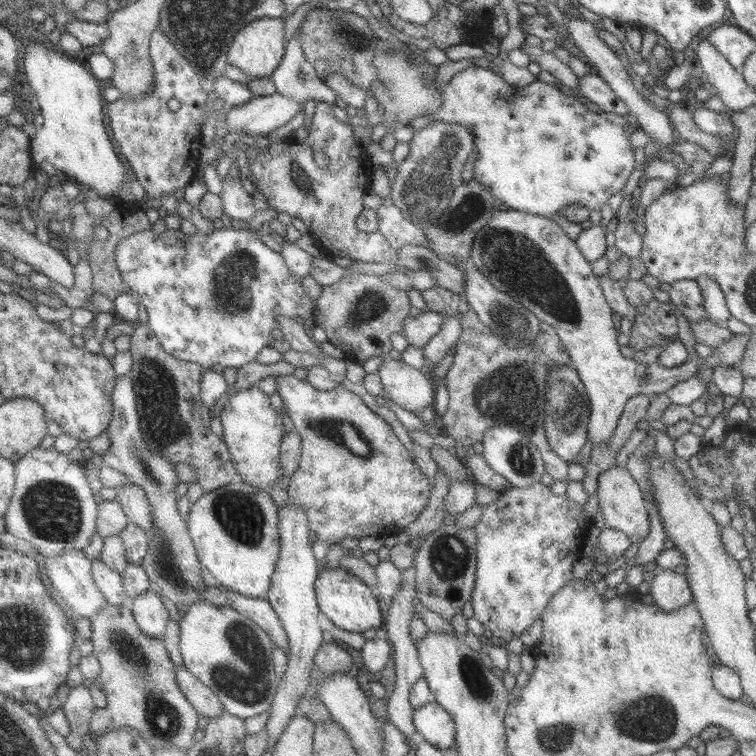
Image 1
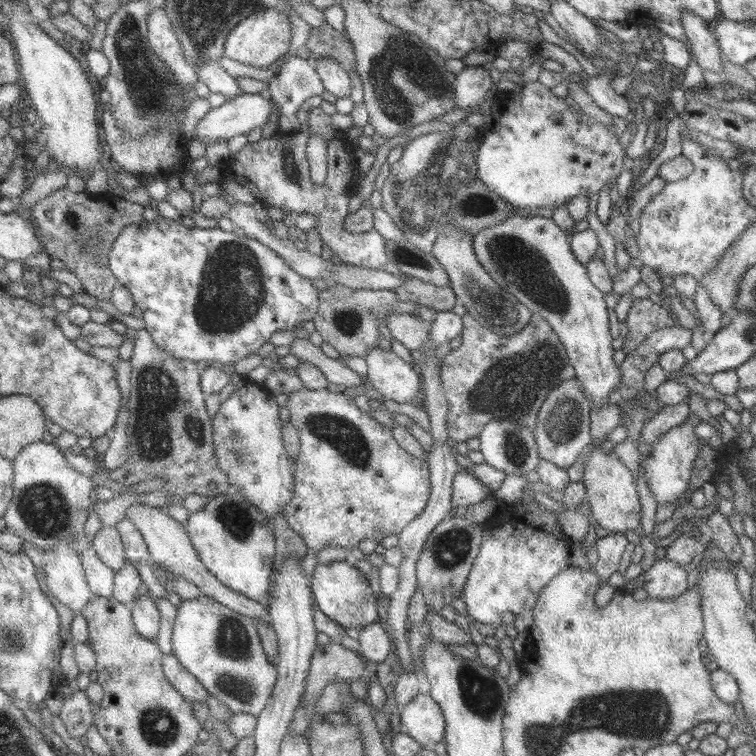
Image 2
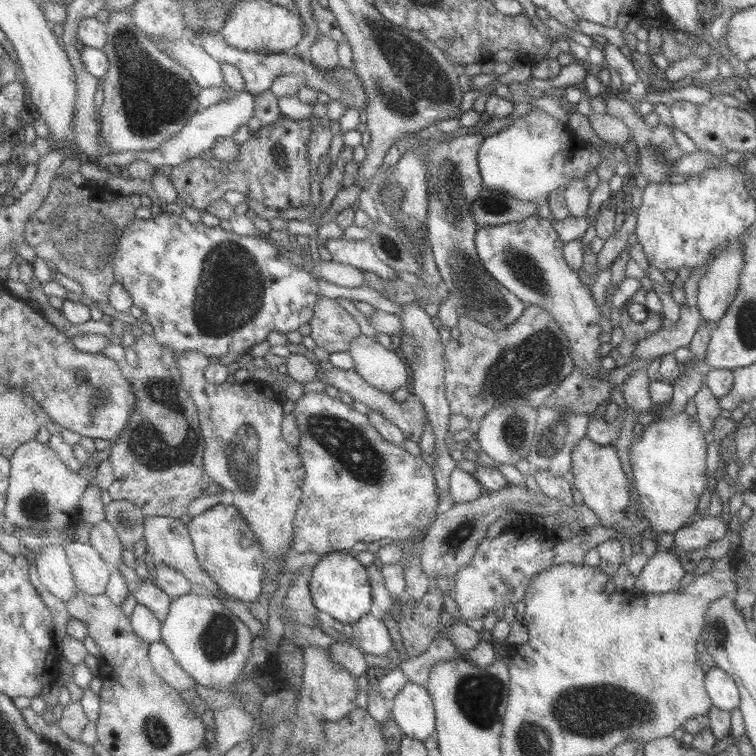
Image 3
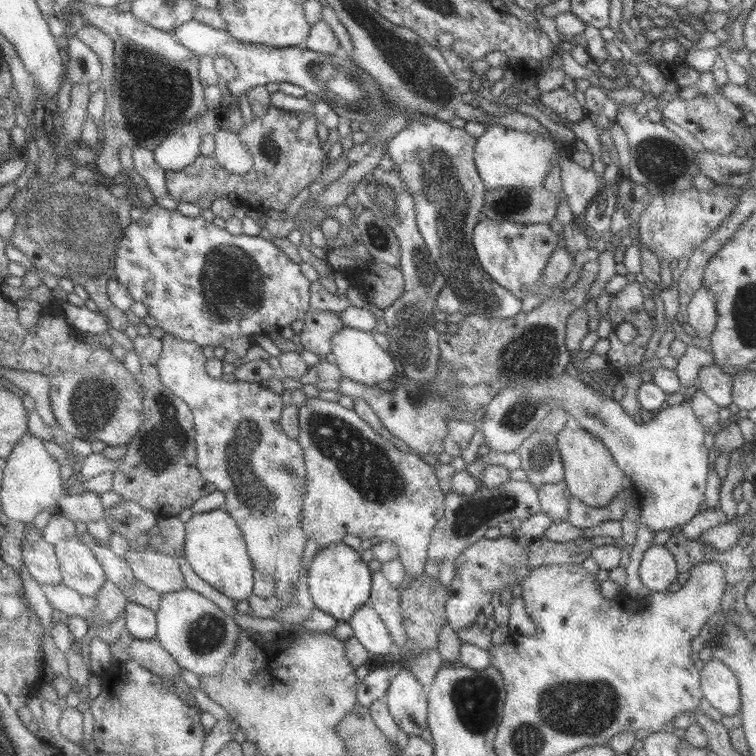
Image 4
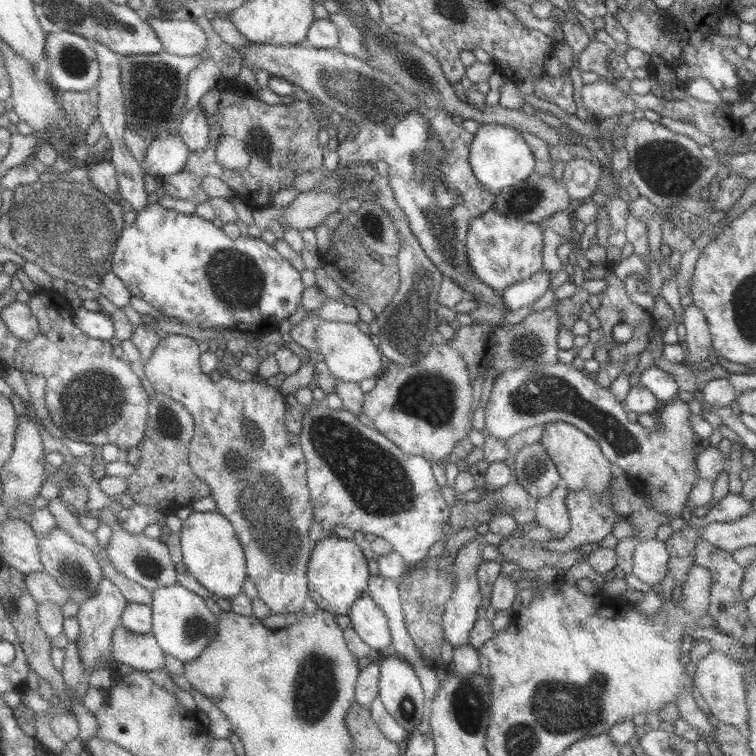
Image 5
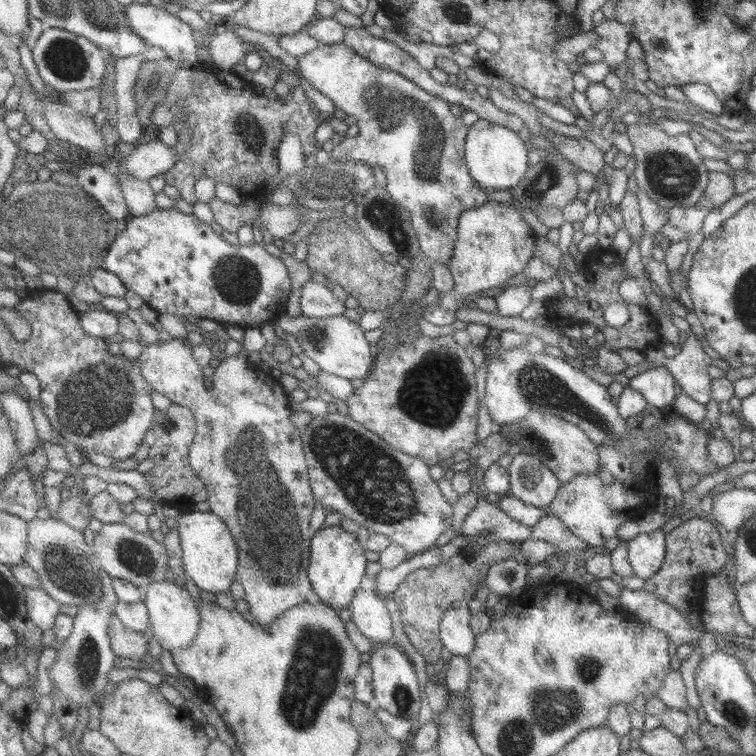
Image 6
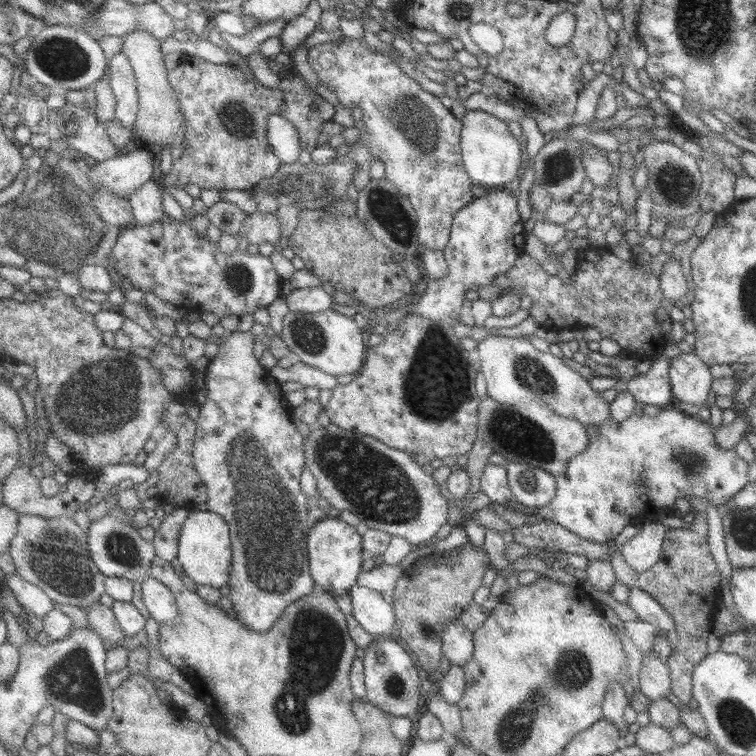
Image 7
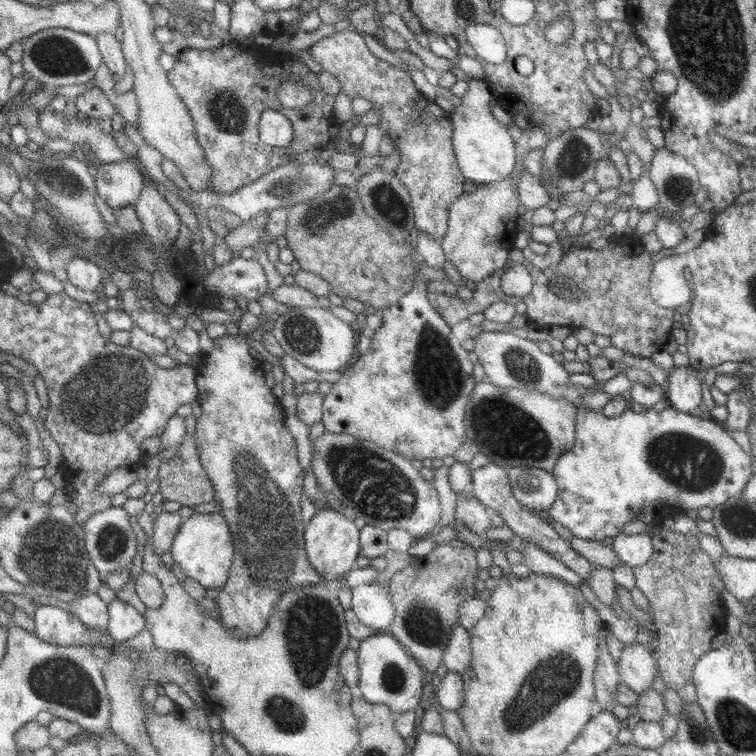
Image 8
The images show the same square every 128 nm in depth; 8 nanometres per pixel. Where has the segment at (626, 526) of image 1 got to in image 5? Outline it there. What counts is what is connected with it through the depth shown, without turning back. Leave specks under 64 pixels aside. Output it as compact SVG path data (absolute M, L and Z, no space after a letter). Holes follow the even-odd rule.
M561 421L545 423L541 426L541 437L537 439L537 444L541 444L543 451L553 461L561 483L564 483L567 491L587 490L593 495L599 495L608 488L612 480L613 467L601 454L597 442L583 434L581 430Z

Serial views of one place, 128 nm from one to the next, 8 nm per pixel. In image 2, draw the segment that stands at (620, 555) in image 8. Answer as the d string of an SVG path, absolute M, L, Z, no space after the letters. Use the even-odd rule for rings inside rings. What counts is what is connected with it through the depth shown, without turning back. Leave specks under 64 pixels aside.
M667 558L656 559L643 574L642 588L649 599L675 598L688 588L685 577L686 568L677 566Z

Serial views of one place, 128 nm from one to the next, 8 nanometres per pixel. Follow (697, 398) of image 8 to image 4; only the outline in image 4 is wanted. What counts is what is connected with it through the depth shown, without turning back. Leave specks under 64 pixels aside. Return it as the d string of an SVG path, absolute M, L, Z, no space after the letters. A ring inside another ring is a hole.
M699 287L689 299L686 308L686 323L697 332L698 338L709 336L716 321L716 310L712 294Z

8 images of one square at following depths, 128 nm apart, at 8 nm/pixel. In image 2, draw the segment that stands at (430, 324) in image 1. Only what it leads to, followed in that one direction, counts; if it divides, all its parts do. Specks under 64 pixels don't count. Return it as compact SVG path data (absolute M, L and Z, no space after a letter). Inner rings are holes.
M392 314L386 318L386 326L393 340L409 351L419 349L428 340L430 322L414 317L413 314Z

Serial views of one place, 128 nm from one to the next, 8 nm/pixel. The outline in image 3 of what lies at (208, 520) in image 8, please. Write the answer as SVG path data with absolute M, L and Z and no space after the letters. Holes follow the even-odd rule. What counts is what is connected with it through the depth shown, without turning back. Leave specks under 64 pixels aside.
M219 503L193 517L188 522L188 529L201 566L204 566L207 574L216 580L226 596L237 601L245 601L248 604L253 602L261 592L261 574L263 574L261 564L263 564L263 558L266 556L263 556L262 548L256 541L252 530L249 530L248 522L245 522L240 512L231 505L225 506L225 504Z

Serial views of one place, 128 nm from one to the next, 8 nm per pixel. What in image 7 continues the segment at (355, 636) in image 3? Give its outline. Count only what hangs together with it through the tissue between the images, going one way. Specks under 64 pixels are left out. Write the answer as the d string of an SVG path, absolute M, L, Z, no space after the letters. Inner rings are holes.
M353 585L349 589L350 615L372 638L391 637L394 614L388 596Z

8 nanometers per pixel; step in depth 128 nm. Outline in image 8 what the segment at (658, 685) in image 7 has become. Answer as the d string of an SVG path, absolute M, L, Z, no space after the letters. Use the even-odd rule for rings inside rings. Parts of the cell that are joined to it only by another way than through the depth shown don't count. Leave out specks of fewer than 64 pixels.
M637 642L623 646L616 666L620 684L629 687L636 695L651 688L658 671L655 663L648 646Z

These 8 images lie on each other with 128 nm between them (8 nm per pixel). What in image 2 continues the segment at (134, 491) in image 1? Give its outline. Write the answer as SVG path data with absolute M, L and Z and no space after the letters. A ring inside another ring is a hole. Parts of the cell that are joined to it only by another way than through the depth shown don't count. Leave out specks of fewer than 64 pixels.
M137 502L133 504L127 512L133 524L144 535L145 542L148 543L150 552L149 562L155 566L163 566L175 573L177 577L183 577L196 584L209 598L216 599L217 602L228 607L229 610L236 611L237 614L245 615L245 618L260 620L260 622L270 622L266 607L258 601L251 600L234 590L228 589L203 563L197 549L193 546L189 533L184 524L174 520L171 516L160 508L151 508L147 504Z

